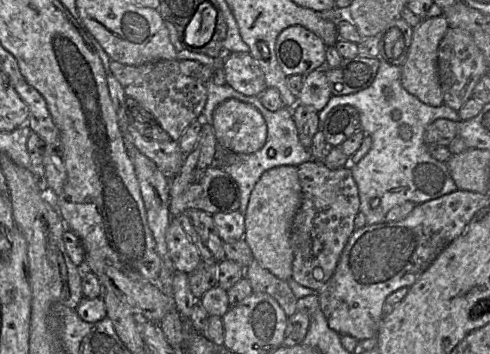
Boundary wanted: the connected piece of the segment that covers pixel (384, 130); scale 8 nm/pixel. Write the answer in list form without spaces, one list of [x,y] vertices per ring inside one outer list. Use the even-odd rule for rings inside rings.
[[[380,60],[377,75],[369,87],[349,95],[332,95],[327,105],[318,112],[319,130],[322,130],[325,119],[333,108],[344,105],[355,107],[360,115],[361,130],[372,139],[367,154],[350,168],[358,187],[359,211],[365,215],[366,225],[385,222],[388,211],[404,202],[419,204],[458,189],[446,162],[436,160],[428,152],[424,132],[430,123],[439,118],[461,121],[459,114],[446,104],[433,107],[420,101],[402,86],[401,75],[401,66]],[[385,87],[393,90],[391,98],[384,96]],[[395,109],[401,111],[399,120],[392,118],[392,111]],[[402,125],[408,125],[412,129],[412,136],[408,140],[404,140],[399,134]]]

